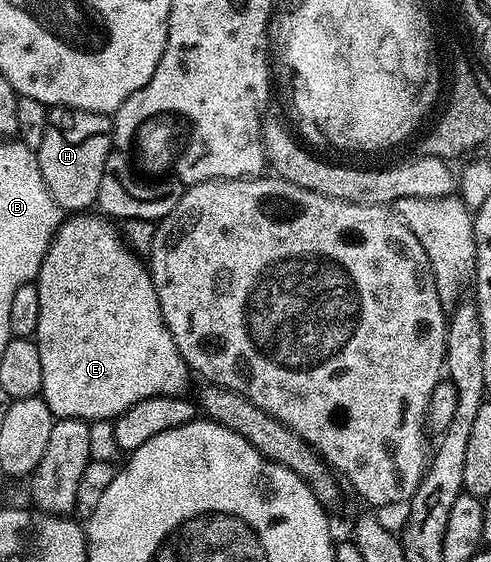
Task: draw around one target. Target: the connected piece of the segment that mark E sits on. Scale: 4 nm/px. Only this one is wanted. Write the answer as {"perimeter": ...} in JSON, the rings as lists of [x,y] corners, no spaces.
{"perimeter":[[[91,214],[68,215],[56,230],[55,237],[51,239],[51,245],[47,248],[45,258],[41,262],[41,270],[34,281],[37,286],[37,298],[41,298],[41,315],[37,318],[37,330],[33,339],[41,354],[41,382],[43,383],[41,395],[53,415],[61,420],[114,421],[116,416],[129,410],[129,406],[133,406],[145,398],[184,395],[188,391],[187,383],[193,380],[193,373],[187,367],[185,358],[177,350],[177,346],[173,342],[173,334],[169,334],[169,330],[165,326],[165,318],[161,314],[161,302],[157,302],[157,290],[153,286],[150,267],[128,247],[120,229],[110,219],[99,214],[87,215]]]}

